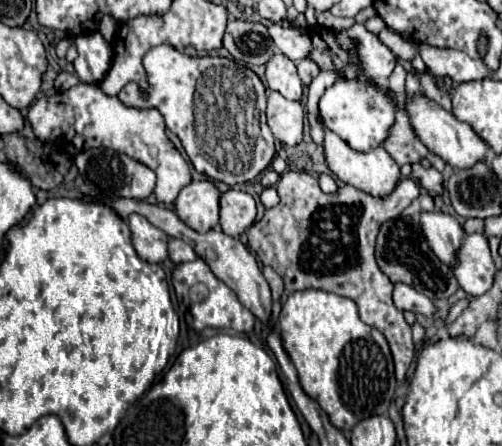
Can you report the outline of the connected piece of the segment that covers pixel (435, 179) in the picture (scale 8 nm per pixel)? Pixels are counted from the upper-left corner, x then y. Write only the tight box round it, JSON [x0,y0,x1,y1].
[413,163,443,199]

